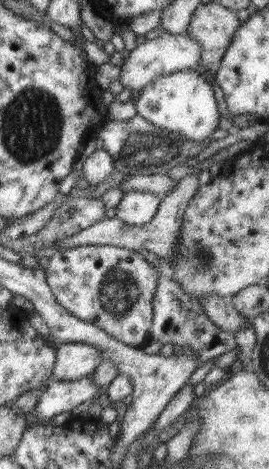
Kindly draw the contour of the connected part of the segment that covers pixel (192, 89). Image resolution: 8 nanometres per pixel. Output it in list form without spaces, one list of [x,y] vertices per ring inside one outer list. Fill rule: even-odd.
[[[195,70],[158,77],[139,91],[135,106],[137,114],[152,122],[152,125],[176,132],[196,145],[202,145],[206,139],[210,139],[220,121],[212,85],[206,81],[205,75]]]

